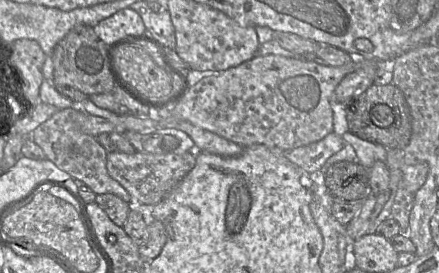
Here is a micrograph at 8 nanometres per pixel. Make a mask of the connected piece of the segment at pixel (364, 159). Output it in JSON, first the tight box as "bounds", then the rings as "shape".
{"bounds":[322,111,388,169],"shape":[[[344,111],[342,116],[335,114],[334,131],[340,135],[345,145],[336,154],[331,156],[322,168],[327,168],[341,160],[361,163],[370,169],[376,161],[386,162],[388,150],[379,144],[363,140],[349,131]]]}

